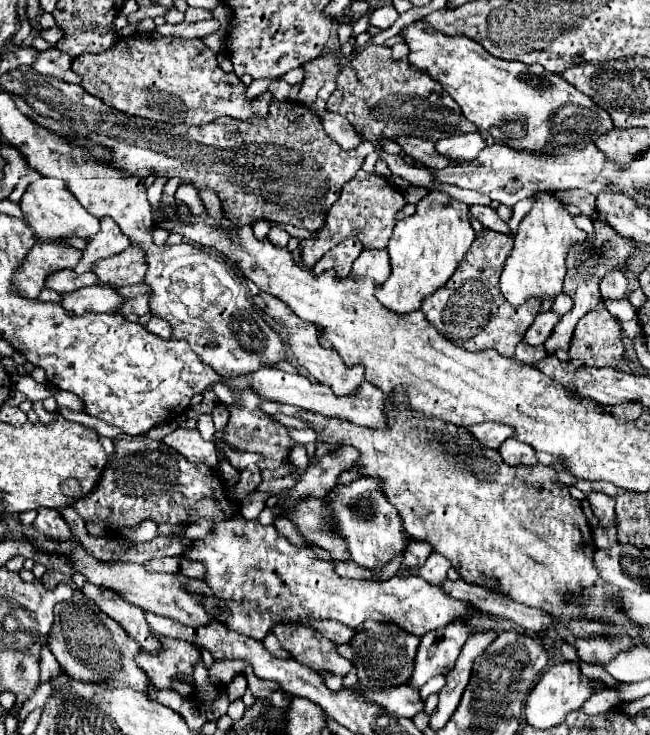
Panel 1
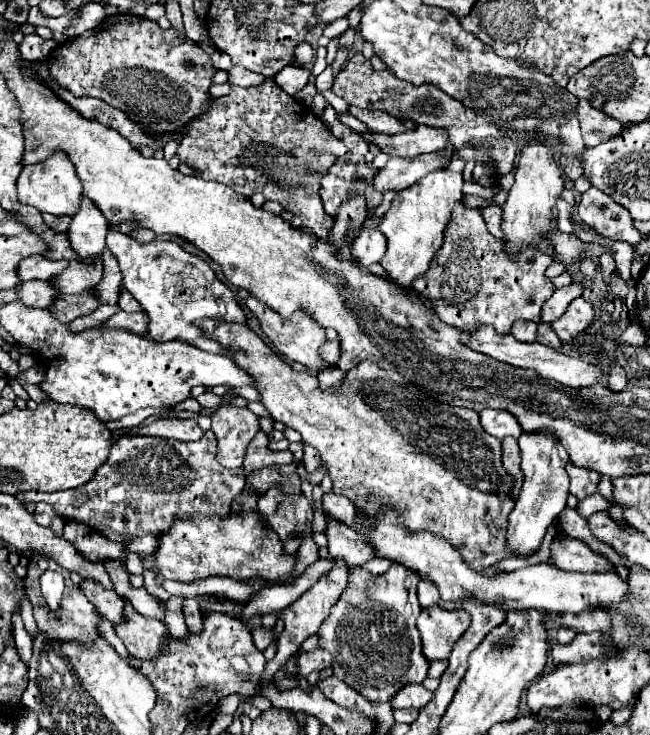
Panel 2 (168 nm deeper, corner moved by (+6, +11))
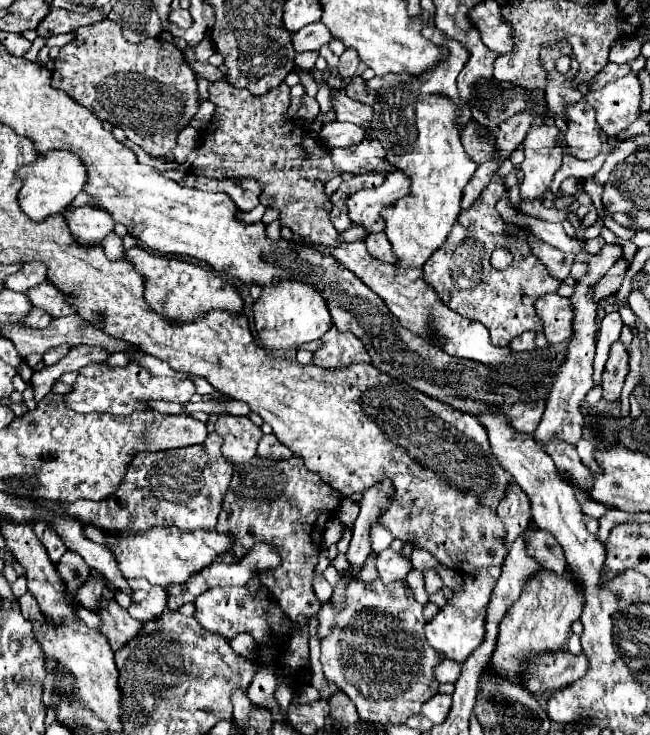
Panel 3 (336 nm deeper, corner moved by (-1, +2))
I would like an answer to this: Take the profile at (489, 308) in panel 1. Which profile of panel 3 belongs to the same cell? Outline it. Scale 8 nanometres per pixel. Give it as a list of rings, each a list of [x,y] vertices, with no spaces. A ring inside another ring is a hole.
[[[495,176],[491,186],[483,190],[483,198],[479,198],[471,210],[459,214],[447,242],[423,264],[425,280],[433,286],[441,302],[457,314],[481,322],[489,330],[491,344],[495,346],[507,346],[511,338],[525,330],[541,332],[539,316],[535,314],[535,298],[541,298],[547,292],[557,292],[561,284],[551,278],[547,268],[535,258],[523,234],[507,234],[507,222],[495,208],[505,192],[505,178]],[[497,248],[509,248],[513,254],[513,262],[505,270],[495,270],[489,264],[491,252]]]

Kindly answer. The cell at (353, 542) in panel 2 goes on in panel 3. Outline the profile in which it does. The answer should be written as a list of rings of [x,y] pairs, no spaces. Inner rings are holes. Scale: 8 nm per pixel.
[[[387,548],[377,556],[377,570],[381,580],[387,584],[395,580],[405,582],[407,574],[413,570],[413,564],[411,558],[407,558],[403,552],[393,552],[391,548]]]

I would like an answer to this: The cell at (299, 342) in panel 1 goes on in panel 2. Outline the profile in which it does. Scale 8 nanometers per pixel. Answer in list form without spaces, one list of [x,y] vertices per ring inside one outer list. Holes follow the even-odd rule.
[[[248,295],[248,299],[246,299],[246,307],[258,317],[258,321],[260,321],[260,325],[262,325],[262,331],[268,335],[268,339],[274,343],[274,347],[282,353],[282,355],[286,355],[288,359],[292,359],[292,361],[298,361],[298,363],[302,363],[302,365],[306,365],[310,371],[324,371],[324,369],[328,369],[330,365],[320,357],[320,347],[326,343],[326,331],[324,331],[323,327],[320,327],[314,319],[308,319],[308,317],[304,317],[304,311],[296,311],[292,317],[292,319],[282,321],[282,317],[274,311],[274,309],[270,309],[270,307],[266,307],[264,303],[260,303],[256,297],[252,297],[252,295]]]

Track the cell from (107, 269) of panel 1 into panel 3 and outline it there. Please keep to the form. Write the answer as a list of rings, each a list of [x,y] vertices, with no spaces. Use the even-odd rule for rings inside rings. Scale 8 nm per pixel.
[[[51,282],[37,284],[37,286],[29,288],[25,294],[35,308],[45,310],[49,316],[57,318],[57,316],[67,316],[67,314],[75,312],[75,308],[71,308],[67,304],[67,298],[63,298],[63,294],[59,294],[59,290]]]

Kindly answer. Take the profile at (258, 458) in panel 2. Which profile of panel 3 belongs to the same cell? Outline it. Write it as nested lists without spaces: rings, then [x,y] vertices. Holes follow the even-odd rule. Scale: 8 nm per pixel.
[[[273,434],[263,435],[263,438],[259,440],[257,454],[263,456],[263,458],[285,458],[285,460],[291,458],[291,452],[285,450]]]

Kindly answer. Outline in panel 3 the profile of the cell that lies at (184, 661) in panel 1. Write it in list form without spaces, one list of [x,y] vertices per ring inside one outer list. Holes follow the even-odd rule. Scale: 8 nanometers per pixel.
[[[99,600],[97,614],[101,620],[99,630],[107,636],[113,652],[121,650],[123,644],[127,644],[139,632],[139,626],[143,626],[143,622],[131,618],[129,612],[115,600]]]

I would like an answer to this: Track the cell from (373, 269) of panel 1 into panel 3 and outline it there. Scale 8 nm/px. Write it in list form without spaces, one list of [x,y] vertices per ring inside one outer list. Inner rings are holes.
[[[383,232],[369,234],[365,244],[367,244],[367,250],[371,250],[371,254],[375,258],[383,258],[383,262],[395,262],[395,254],[393,254],[391,244]]]

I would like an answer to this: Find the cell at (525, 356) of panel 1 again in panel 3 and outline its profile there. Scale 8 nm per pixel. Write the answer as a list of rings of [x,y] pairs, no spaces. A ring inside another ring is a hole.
[[[523,332],[523,334],[519,334],[519,336],[515,336],[511,342],[509,342],[509,348],[511,350],[519,350],[519,352],[523,352],[523,350],[533,350],[535,348],[535,334],[531,334],[531,332]]]

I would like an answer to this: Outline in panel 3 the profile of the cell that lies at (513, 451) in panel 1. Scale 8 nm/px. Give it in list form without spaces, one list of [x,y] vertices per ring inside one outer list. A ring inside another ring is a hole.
[[[517,484],[509,486],[507,496],[501,500],[497,506],[497,516],[501,518],[505,526],[505,548],[509,550],[511,544],[525,532],[525,528],[531,522],[531,510],[529,510],[529,500],[523,490],[519,490]]]

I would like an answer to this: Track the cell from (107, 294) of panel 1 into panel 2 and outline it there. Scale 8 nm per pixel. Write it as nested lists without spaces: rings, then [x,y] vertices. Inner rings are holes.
[[[24,281],[18,301],[24,301],[26,305],[36,305],[36,307],[52,307],[56,301],[56,287],[50,281]]]

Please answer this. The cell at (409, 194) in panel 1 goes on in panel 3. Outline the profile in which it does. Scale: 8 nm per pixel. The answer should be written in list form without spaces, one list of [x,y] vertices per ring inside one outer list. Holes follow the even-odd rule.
[[[354,225],[340,234],[339,240],[342,242],[353,242],[366,237],[365,229],[362,226]]]

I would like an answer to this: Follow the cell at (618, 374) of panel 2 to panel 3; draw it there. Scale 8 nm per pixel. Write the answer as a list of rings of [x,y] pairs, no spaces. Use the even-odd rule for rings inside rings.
[[[621,340],[611,344],[609,360],[605,364],[605,372],[601,374],[601,388],[603,388],[603,398],[607,402],[619,400],[621,388],[625,382],[629,370],[629,352]]]

